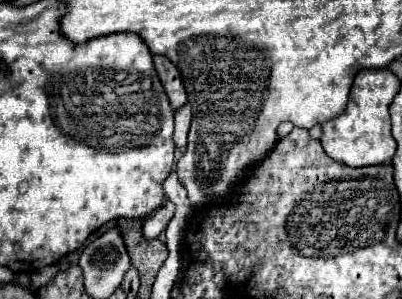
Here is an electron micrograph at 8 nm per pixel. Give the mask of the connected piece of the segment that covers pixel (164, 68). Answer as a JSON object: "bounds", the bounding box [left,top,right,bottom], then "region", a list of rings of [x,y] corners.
{"bounds":[153,56,187,110],"region":[[[153,56],[153,62],[155,62],[155,70],[157,70],[159,80],[169,96],[173,110],[179,110],[187,102],[187,96],[185,96],[185,88],[183,88],[177,68],[165,56]]]}

